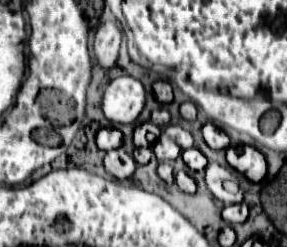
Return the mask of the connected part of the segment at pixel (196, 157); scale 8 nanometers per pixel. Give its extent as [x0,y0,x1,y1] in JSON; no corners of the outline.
[183,147,207,171]

